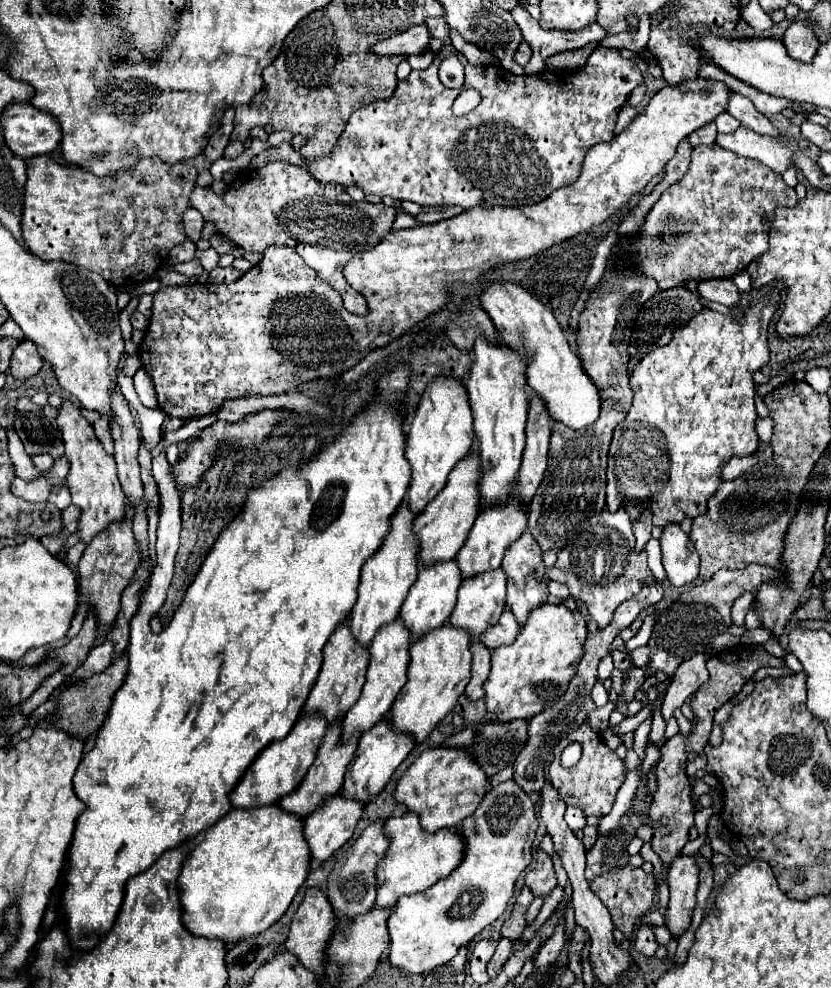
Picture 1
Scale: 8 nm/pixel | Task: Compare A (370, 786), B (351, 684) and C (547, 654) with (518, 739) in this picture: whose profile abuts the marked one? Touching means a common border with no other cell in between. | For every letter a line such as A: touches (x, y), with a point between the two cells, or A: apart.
A: apart
B: apart
C: touches (509, 721)

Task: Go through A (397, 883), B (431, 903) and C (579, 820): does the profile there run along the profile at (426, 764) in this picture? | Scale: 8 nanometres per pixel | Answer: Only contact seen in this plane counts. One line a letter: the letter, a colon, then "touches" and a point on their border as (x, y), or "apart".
A: touches (424, 829)
B: touches (475, 808)
C: apart

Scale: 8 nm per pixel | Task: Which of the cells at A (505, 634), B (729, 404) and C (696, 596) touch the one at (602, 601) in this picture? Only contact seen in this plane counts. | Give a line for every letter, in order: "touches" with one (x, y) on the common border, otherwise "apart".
A: apart
B: touches (623, 509)
C: apart

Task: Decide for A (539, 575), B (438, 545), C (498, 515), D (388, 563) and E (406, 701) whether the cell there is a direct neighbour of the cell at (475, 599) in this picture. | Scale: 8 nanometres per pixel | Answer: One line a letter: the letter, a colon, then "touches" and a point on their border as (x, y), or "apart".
A: touches (506, 585)
B: apart
C: touches (482, 573)
D: apart
E: touches (462, 628)

